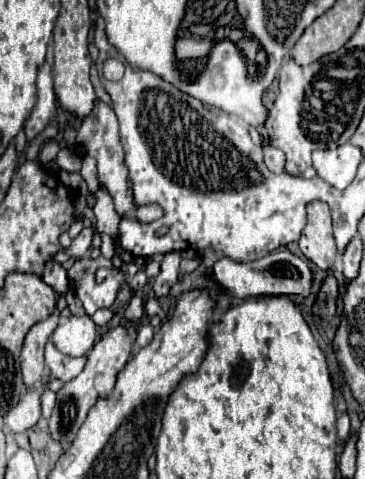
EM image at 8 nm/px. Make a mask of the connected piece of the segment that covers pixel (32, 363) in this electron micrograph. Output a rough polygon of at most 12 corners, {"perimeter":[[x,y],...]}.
{"perimeter":[[55,314],[25,338],[21,372],[29,388],[45,374],[43,348],[57,328]]}

